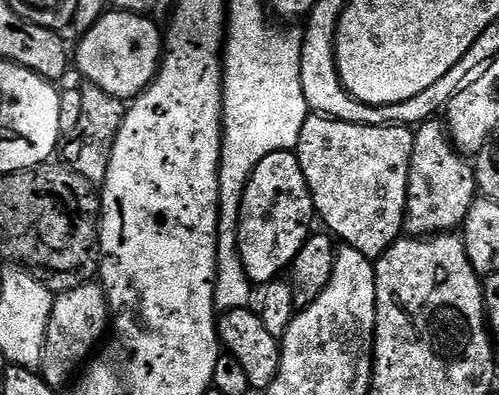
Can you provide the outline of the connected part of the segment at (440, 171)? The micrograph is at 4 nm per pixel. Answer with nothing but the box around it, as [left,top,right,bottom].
[404,118,478,238]

